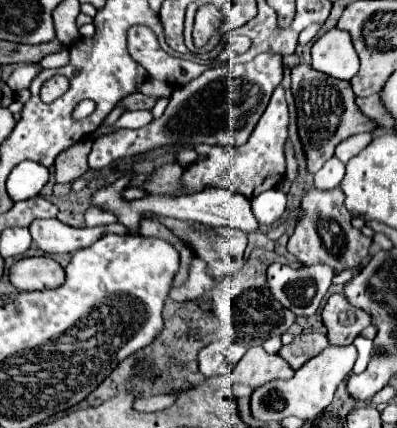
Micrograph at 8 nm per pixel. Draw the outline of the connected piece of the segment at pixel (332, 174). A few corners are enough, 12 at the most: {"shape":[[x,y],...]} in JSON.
{"shape":[[336,157],[314,175],[322,191],[338,187],[344,165]]}

